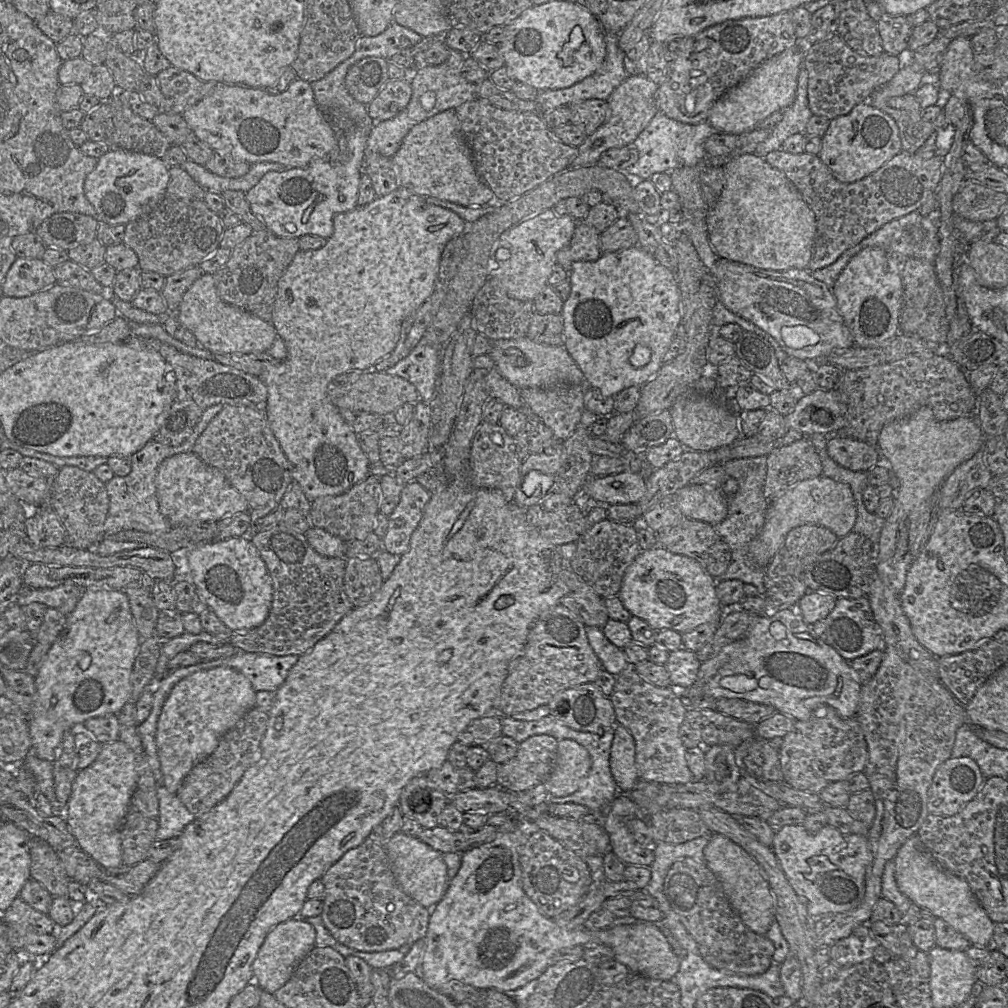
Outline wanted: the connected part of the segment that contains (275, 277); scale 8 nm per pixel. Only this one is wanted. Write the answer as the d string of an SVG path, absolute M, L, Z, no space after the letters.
M269 230L253 232L232 249L228 262L213 274L221 300L271 323L278 282L300 250L298 239L278 237Z

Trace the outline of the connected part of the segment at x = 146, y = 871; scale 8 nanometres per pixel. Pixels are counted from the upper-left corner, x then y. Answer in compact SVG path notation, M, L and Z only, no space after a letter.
M144 859L134 865L102 869L102 881L110 883L129 896L139 894L157 873L161 863Z

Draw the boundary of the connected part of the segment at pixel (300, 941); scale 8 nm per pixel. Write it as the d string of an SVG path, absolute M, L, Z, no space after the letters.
M293 917L273 927L252 963L253 982L263 991L276 992L291 977L299 962L315 947L314 927L301 917Z

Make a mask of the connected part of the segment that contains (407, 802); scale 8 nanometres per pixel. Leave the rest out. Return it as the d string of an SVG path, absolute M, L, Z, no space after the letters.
M419 775L412 778L403 788L398 807L403 816L415 820L423 828L434 828L439 825L439 816L449 798L436 789L425 775Z

